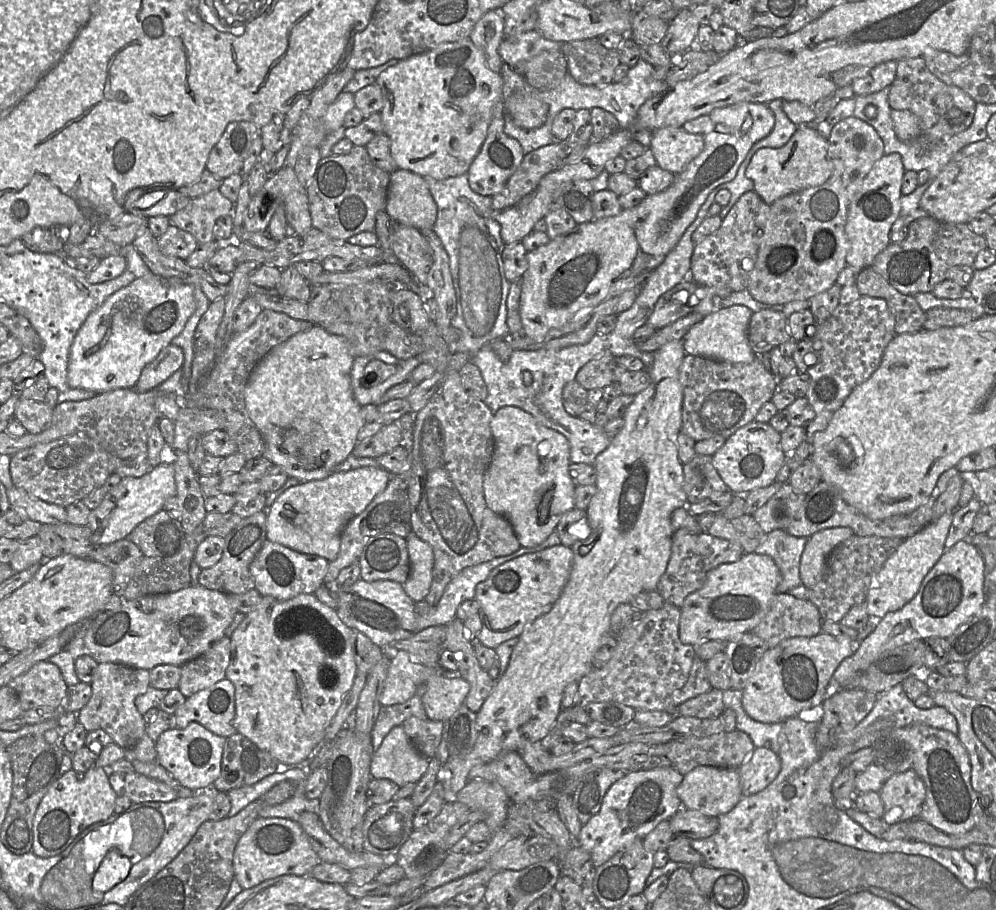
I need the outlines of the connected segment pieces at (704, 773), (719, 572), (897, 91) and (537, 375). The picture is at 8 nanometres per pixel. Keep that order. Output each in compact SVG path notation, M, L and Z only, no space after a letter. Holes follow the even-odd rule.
M698 766L686 775L676 789L682 808L719 817L732 810L743 797L738 769Z
M743 554L733 563L719 565L707 573L703 587L688 595L680 608L680 641L694 647L709 640L727 643L752 631L764 618L780 581L781 572L767 555Z
M927 69L907 78L896 78L890 86L888 103L894 110L909 110L920 119L921 135L938 142L966 130L972 123L976 102L962 89L947 85Z
M775 99L767 105L775 116L775 124L771 133L751 147L732 181L719 185L708 195L695 220L686 229L677 245L669 252L663 263L648 275L631 307L617 315L616 325L612 332L603 335L597 333L586 344L561 349L514 349L507 362L501 361L489 345L495 339L506 341L504 336L509 333L507 298L511 283L504 273L502 254L505 244L501 239L500 224L493 218L492 197L475 193L469 186L467 173L444 180L436 180L430 176L423 177L437 205L437 218L433 231L439 237L448 255L456 294L457 312L451 325L459 331L460 337L452 350L472 355L471 362L479 369L487 388L484 403L493 413L505 406L521 408L544 426L556 430L567 438L570 444L571 463L593 466L596 457L609 446L611 438L594 423L591 424L567 413L562 403L563 388L567 383L575 380L577 372L586 363L600 358L606 353L612 354L615 358L623 355L634 356L643 361L645 369L651 366L654 353L639 350L633 341L633 334L637 328L647 323L657 300L665 292L689 277L695 246L692 235L706 218L709 208L715 202L716 194L723 189L731 193L728 204L722 207L719 214L723 219L744 193L754 190L753 181L745 175L753 155L762 148L784 146L798 128L783 111L783 100ZM523 371L531 373L530 385L523 383Z

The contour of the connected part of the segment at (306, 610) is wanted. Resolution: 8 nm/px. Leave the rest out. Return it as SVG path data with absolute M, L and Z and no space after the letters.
M299 594L286 601L263 596L257 608L246 615L231 635L230 663L226 678L235 687L237 733L270 753L283 767L304 767L324 739L327 727L357 674L351 631L336 610L323 604L314 594Z

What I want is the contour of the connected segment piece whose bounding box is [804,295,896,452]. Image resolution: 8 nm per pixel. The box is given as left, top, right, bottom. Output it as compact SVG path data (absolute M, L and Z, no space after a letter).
M861 295L858 300L856 300L850 304L847 304L847 305L838 304L836 309L833 311L831 316L827 320L825 320L823 323L816 324L810 331L809 331L809 328L807 328L807 334L805 335L804 339L809 339L812 341L813 348L814 348L816 354L818 355L818 363L815 366L810 367L807 372L808 375L810 376L810 382L809 382L808 390L806 393L806 398L808 399L810 405L812 406L812 408L815 411L814 419L811 420L805 427L806 442L810 444L811 452L812 452L812 443L814 440L815 433L824 431L828 427L828 424L829 424L833 414L842 406L842 404L844 403L846 398L849 396L851 391L857 385L861 384L865 380L867 380L872 375L872 373L876 370L876 368L879 366L879 364L881 362L882 355L883 355L883 352L884 352L886 346L894 338L895 335L896 335L895 319L888 308L887 302L882 298L874 298L874 297L865 296L865 295Z

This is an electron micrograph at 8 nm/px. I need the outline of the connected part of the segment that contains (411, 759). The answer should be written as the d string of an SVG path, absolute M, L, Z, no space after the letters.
M395 726L373 753L371 777L391 780L399 787L417 784L428 765L429 759L416 749L403 726Z

